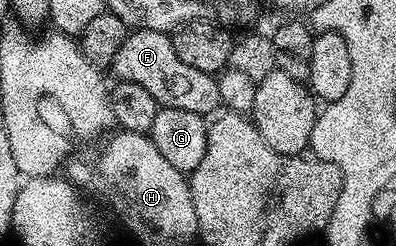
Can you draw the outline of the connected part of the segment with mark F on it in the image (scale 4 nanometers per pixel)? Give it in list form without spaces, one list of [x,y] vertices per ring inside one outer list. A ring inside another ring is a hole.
[[[133,30],[112,59],[110,70],[121,79],[121,84],[140,87],[164,109],[189,111],[208,117],[222,103],[221,86],[216,85],[217,80],[179,59],[178,53],[174,53],[172,35],[162,31]]]

